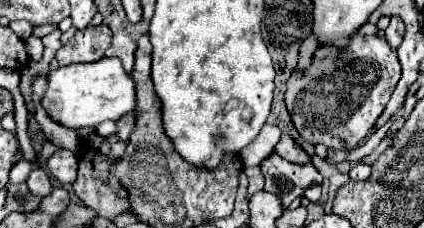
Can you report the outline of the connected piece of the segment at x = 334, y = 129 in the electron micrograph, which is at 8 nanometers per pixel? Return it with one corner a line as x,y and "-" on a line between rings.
355,34
343,52
335,54
331,48
319,48
311,68
293,72
285,92
287,110
297,132
307,142
321,142
333,150
353,150
385,110
399,76
401,64
397,52
389,48
383,36

